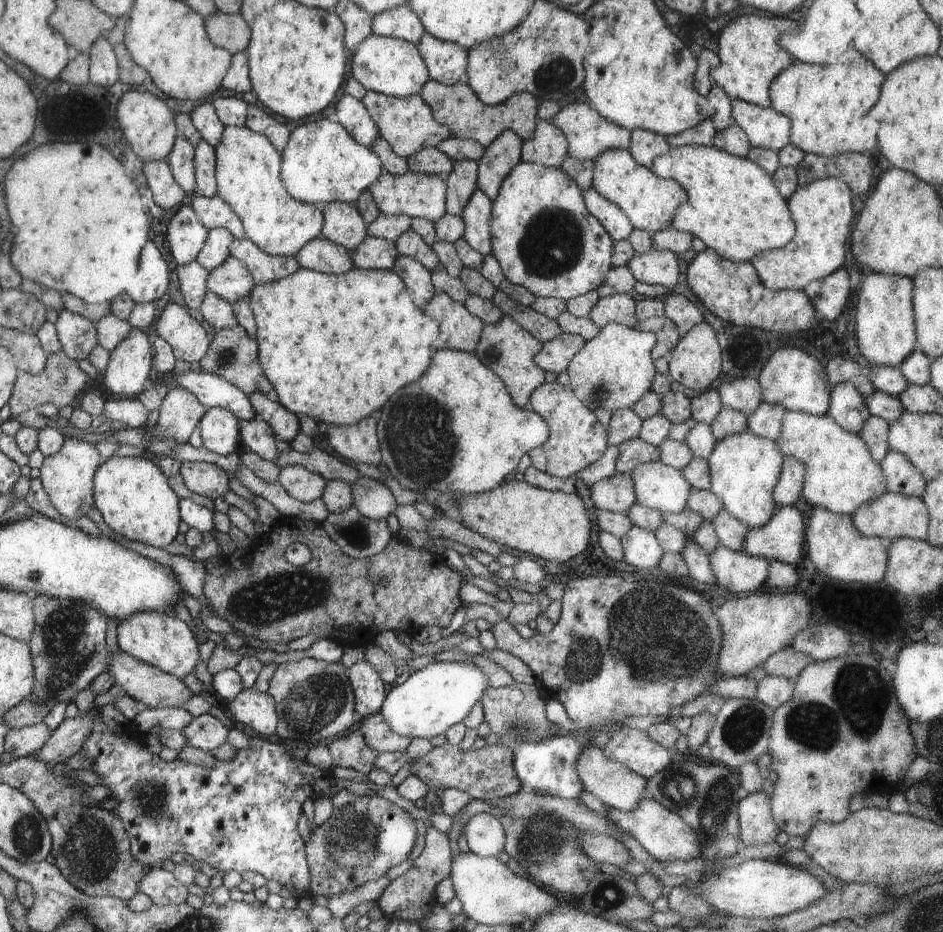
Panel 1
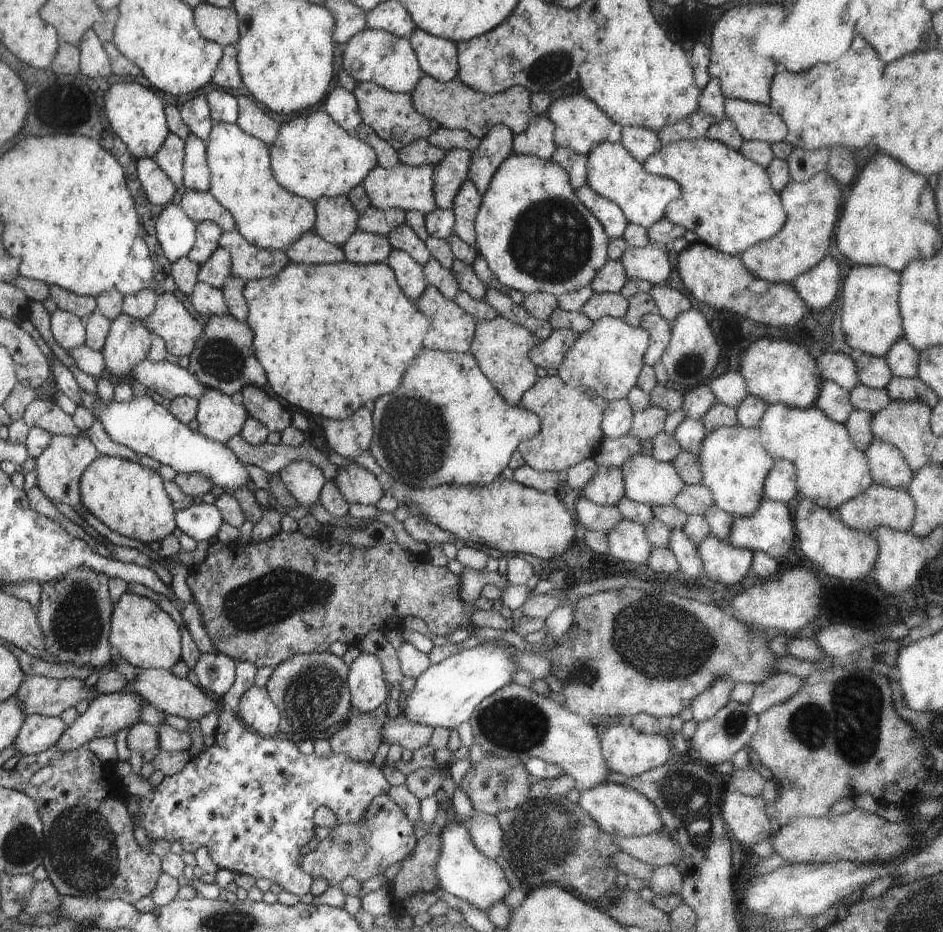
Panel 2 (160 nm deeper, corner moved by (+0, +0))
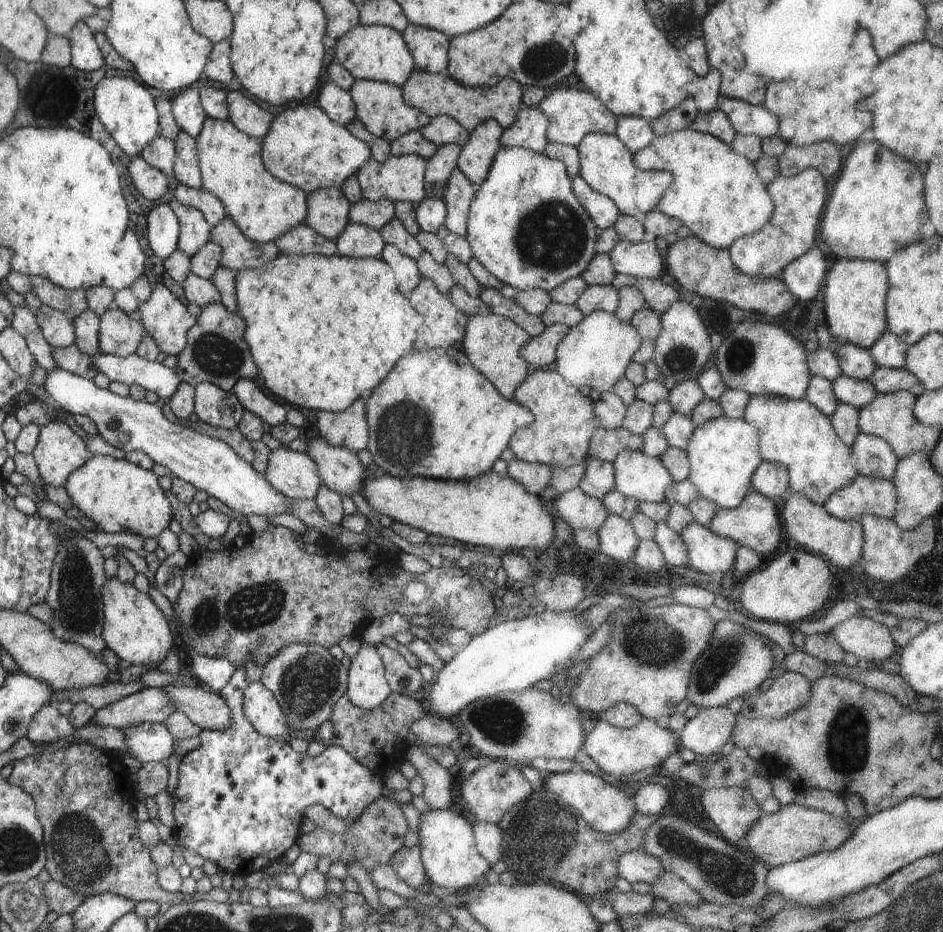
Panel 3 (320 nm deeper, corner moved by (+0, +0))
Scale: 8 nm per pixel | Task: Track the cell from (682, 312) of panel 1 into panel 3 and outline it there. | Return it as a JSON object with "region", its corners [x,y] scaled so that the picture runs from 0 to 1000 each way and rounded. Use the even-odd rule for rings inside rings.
{"region":[[[677,298],[673,309],[685,320],[687,332],[694,333],[701,339],[712,330],[715,324],[723,322],[710,304],[702,303],[698,299]]]}

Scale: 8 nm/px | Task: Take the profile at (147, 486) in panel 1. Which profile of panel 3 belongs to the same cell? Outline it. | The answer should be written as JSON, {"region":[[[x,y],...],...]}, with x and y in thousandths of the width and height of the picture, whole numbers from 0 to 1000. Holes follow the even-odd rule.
{"region":[[[104,488],[74,509],[67,524],[72,528],[76,540],[100,560],[105,570],[119,573],[134,571],[153,577],[166,577],[180,564],[185,553],[180,533],[172,527],[171,519],[161,505],[151,503],[133,492]]]}

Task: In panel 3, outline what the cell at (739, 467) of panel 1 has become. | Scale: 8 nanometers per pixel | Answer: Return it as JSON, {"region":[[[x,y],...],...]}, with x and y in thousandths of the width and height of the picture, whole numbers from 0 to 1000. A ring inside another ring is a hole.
{"region":[[[769,445],[738,458],[727,487],[732,491],[730,514],[743,533],[757,539],[764,546],[778,547],[799,525],[797,511],[810,496],[805,483],[805,459],[791,450],[774,450]]]}

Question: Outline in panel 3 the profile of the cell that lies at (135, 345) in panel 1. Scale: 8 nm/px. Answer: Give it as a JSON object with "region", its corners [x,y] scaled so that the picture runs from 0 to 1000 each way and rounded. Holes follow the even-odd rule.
{"region":[[[125,329],[106,340],[104,370],[108,380],[125,383],[144,380],[153,365],[153,352]]]}

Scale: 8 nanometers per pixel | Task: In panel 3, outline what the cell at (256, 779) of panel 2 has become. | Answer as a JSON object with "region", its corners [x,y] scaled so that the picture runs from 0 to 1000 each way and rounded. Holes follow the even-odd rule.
{"region":[[[255,717],[232,741],[231,745],[245,760],[246,777],[240,783],[216,782],[213,785],[214,797],[191,818],[189,841],[181,851],[185,897],[189,906],[214,918],[217,924],[224,924],[228,932],[256,941],[279,935],[291,925],[291,921],[295,923],[308,908],[314,906],[314,899],[320,897],[319,884],[324,867],[343,862],[355,876],[373,882],[380,880],[399,856],[405,855],[408,844],[406,832],[390,826],[365,803],[350,799],[337,811],[331,811],[311,805],[304,793],[288,793],[275,788],[258,762],[259,740],[264,734],[261,719]]]}

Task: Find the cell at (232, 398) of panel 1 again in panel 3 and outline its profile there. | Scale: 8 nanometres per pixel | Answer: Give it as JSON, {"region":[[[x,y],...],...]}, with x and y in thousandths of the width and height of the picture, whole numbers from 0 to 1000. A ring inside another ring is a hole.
{"region":[[[106,379],[100,384],[104,400],[112,401],[118,410],[127,410],[138,415],[140,412],[151,414],[153,418],[180,428],[193,412],[191,403],[173,389],[155,387],[144,380],[134,383]]]}

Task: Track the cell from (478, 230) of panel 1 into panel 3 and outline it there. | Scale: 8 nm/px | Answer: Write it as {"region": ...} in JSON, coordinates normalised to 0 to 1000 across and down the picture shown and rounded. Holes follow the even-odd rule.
{"region":[[[484,180],[477,189],[470,215],[474,224],[471,241],[480,251],[494,254],[499,219],[506,206],[507,202],[499,193]]]}

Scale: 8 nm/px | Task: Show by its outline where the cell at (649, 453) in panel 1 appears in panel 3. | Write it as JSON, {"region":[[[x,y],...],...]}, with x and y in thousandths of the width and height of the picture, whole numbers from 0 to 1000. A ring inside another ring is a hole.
{"region":[[[661,458],[645,461],[636,459],[626,476],[626,489],[650,497],[662,483],[681,484],[683,468],[672,467]]]}

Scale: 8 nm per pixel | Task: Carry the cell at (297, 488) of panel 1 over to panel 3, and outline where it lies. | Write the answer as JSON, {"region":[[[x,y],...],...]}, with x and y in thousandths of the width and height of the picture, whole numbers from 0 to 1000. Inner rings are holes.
{"region":[[[295,481],[285,488],[280,512],[292,526],[310,536],[334,536],[343,515],[335,496],[308,481]]]}

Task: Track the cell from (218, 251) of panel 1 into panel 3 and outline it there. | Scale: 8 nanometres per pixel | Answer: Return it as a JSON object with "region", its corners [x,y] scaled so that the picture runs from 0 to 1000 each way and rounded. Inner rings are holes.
{"region":[[[187,214],[180,215],[178,220],[182,221],[191,238],[190,269],[208,275],[212,266],[216,266],[223,259],[226,244],[216,234],[215,227],[208,223],[199,223]]]}

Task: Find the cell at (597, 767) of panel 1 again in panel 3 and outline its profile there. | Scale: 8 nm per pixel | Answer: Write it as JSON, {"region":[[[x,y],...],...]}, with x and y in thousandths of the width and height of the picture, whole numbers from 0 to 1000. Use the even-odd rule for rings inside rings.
{"region":[[[567,737],[552,742],[529,744],[501,753],[486,766],[484,777],[491,786],[496,788],[497,798],[509,810],[541,815],[546,820],[549,818],[548,822],[554,824],[568,813],[600,814],[611,819],[613,805],[621,800],[621,786],[617,783],[613,760],[607,753],[592,753],[582,742],[573,742]]]}

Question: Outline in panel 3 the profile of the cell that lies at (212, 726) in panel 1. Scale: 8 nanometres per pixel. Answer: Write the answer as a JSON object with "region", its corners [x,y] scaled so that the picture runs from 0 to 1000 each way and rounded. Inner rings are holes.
{"region":[[[153,776],[130,783],[138,813],[155,818],[176,818],[187,795],[173,776]]]}

